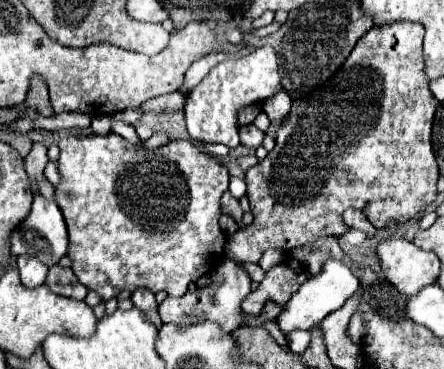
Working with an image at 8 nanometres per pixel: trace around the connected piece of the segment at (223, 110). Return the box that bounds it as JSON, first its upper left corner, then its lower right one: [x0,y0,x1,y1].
[186,46,280,148]

